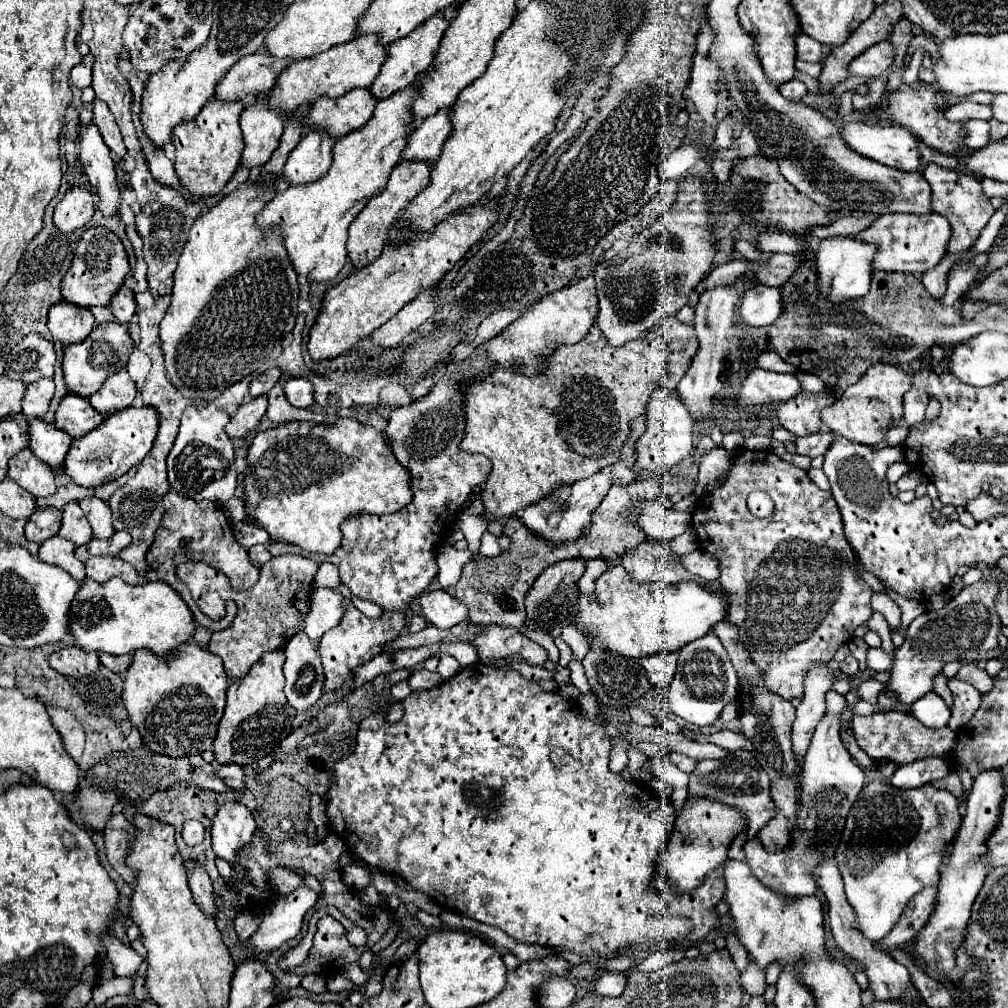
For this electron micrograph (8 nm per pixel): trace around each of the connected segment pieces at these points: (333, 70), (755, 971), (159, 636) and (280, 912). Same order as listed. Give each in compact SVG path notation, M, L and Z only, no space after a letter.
M371 33L371 35L355 37L353 41L335 45L325 53L291 63L279 75L279 81L271 89L269 103L271 103L271 107L281 109L287 115L291 115L295 109L301 109L303 105L311 105L321 95L329 95L335 99L351 89L371 87L375 77L381 73L381 67L385 61L387 61L387 47L383 47L379 35Z
M749 955L749 963L747 963L745 971L741 973L739 983L743 987L743 993L747 993L747 995L763 995L763 991L767 989L765 967L759 967L759 963Z
M87 579L69 613L69 635L83 651L105 651L109 655L125 655L137 649L151 649L157 655L167 655L193 635L193 615L179 593L163 581L147 581L141 585L127 585L121 579L97 583Z
M299 887L285 897L277 897L265 913L259 929L251 935L249 945L257 951L279 949L285 941L293 939L299 933L301 921L305 913L315 905L315 901L317 893L307 887Z

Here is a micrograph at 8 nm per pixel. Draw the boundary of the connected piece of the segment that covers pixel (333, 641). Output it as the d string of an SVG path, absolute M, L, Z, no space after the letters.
M343 599L343 619L339 621L337 627L333 627L331 631L327 631L321 637L319 643L319 655L323 659L323 667L325 667L325 691L335 691L339 689L351 675L351 669L355 669L357 665L363 665L367 661L371 661L375 655L379 655L381 645L393 641L395 637L399 637L399 633L405 627L405 615L403 613L393 613L393 611L383 611L381 617L371 619L367 615L363 615L351 599Z

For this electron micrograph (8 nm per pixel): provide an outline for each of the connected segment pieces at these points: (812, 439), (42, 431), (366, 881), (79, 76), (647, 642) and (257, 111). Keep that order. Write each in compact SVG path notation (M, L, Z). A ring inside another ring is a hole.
M821 431L821 433L813 433L807 437L797 437L795 439L795 449L799 455L807 455L807 457L817 457L823 455L831 441L835 439L835 435L831 431Z
M41 419L31 421L29 437L31 437L29 447L35 453L35 457L39 457L39 461L47 463L55 475L61 475L63 463L71 449L73 439L67 433L63 433L61 429L57 429L55 425L49 425Z
M349 863L343 867L343 881L353 889L363 889L371 885L371 873L359 863Z
M89 53L89 55L83 57L83 61L77 67L73 67L73 71L71 71L71 83L75 87L79 87L79 89L89 87L91 85L91 71L93 71L93 55Z
M615 565L595 579L593 593L579 595L573 625L585 635L593 635L591 647L599 645L621 657L643 659L655 653L679 651L683 645L703 637L725 613L727 599L707 591L705 585L695 581L675 585L663 581L635 583L621 565Z
M267 93L257 95L241 113L241 131L245 141L241 165L249 169L265 165L279 145L283 123L283 113L271 113L271 109L267 109Z

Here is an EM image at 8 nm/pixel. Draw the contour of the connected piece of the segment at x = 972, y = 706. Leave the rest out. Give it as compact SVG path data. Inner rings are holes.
M949 679L949 689L953 693L953 717L949 721L949 727L953 731L959 731L963 725L967 725L967 721L973 717L973 713L979 709L981 703L981 693L965 683L965 681L957 681L957 679Z

